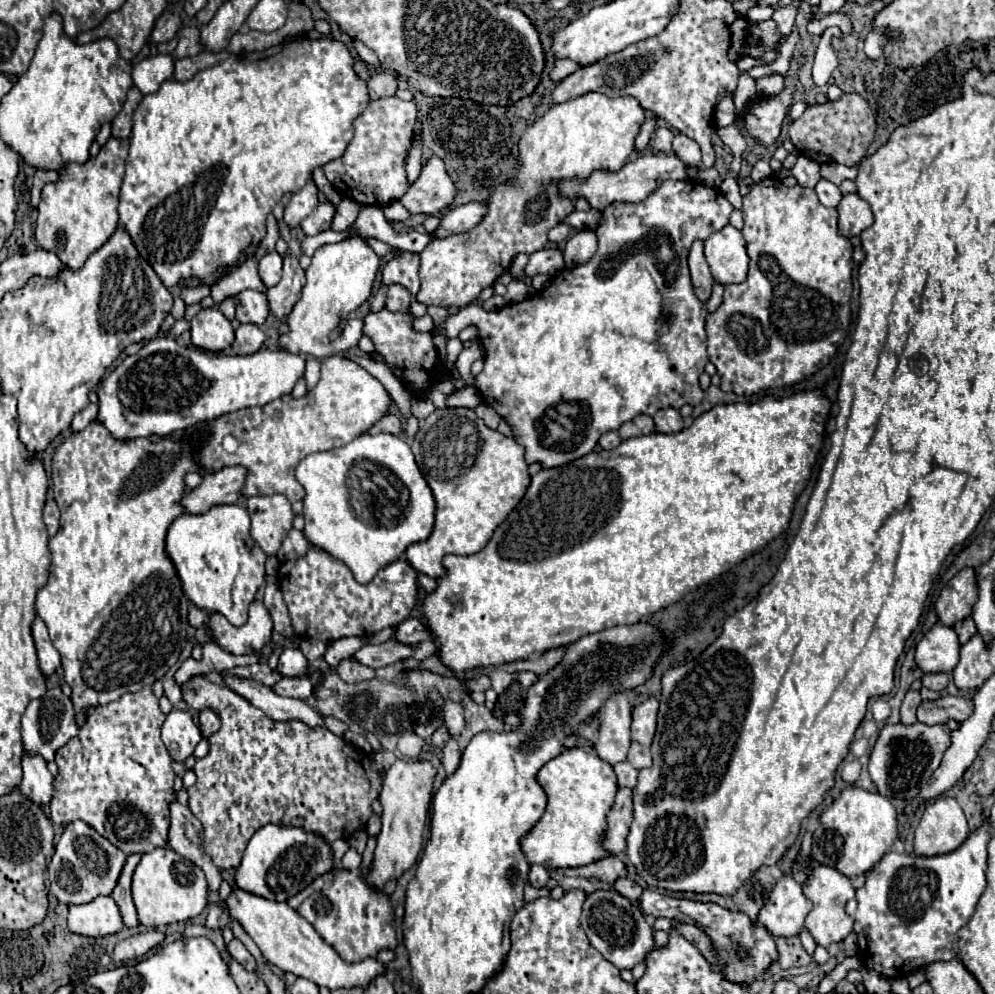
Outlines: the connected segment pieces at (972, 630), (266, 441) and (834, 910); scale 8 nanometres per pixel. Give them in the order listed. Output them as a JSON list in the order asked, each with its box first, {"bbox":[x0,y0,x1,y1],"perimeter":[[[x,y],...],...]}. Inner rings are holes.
[{"bbox":[954,616,978,644],"perimeter":[[[968,616],[968,618],[964,618],[962,622],[958,622],[958,624],[954,624],[954,630],[958,632],[958,638],[960,638],[960,644],[966,644],[978,630],[976,630],[976,624],[974,624],[974,620]]]},{"bbox":[188,354,390,502],"perimeter":[[[336,354],[322,360],[322,376],[304,398],[288,394],[264,408],[246,408],[218,416],[190,432],[188,436],[196,444],[192,458],[204,472],[244,466],[248,470],[242,486],[244,498],[282,494],[296,502],[304,498],[304,488],[294,478],[298,462],[308,454],[346,446],[378,422],[390,404],[390,394],[370,372]]]},{"bbox":[804,866,854,948],"perimeter":[[[816,866],[808,880],[804,882],[804,894],[812,900],[814,908],[806,916],[806,930],[814,936],[818,946],[828,948],[832,942],[842,942],[852,932],[852,920],[846,914],[846,902],[854,898],[854,888],[850,880],[830,866]]]}]

